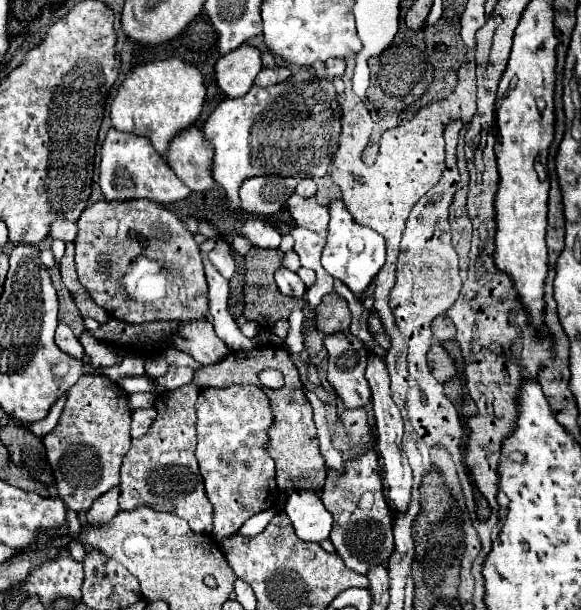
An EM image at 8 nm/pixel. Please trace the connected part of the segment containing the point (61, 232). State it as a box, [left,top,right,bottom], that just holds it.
[50,219,78,243]

